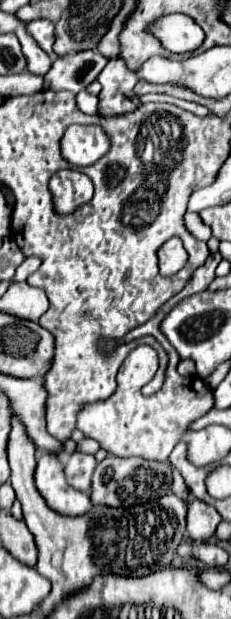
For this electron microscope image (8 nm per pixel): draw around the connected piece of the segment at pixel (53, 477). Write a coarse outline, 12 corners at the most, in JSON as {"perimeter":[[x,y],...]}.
{"perimeter":[[53,453],[39,457],[35,483],[53,511],[83,515],[89,495],[67,485]]}

